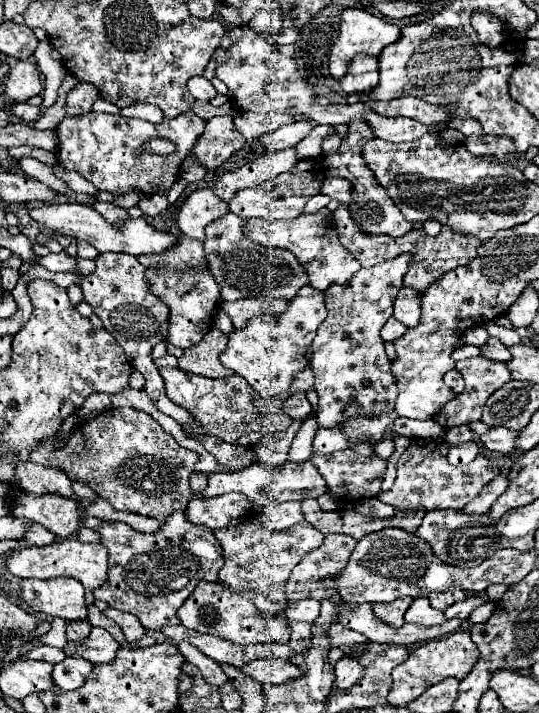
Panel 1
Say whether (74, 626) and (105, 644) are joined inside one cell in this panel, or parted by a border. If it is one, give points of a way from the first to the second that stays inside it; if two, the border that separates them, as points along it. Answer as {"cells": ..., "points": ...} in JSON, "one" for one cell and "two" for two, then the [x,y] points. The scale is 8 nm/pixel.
{"cells":"two","points":[[67,642],[85,642],[85,639],[89,636],[92,626]]}

